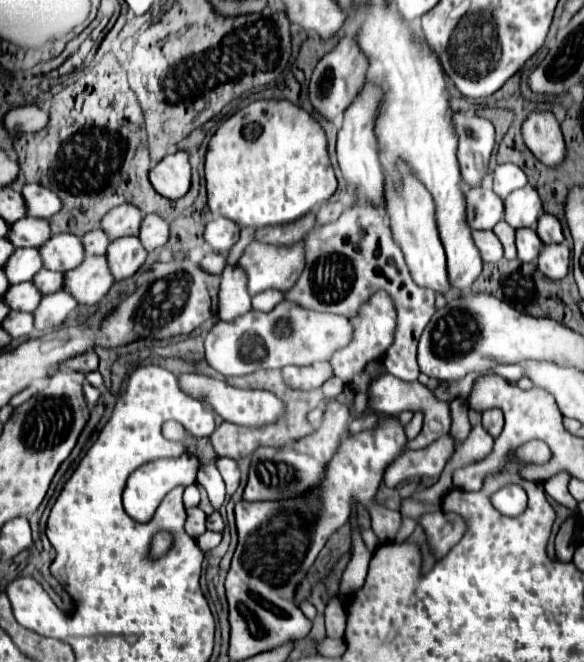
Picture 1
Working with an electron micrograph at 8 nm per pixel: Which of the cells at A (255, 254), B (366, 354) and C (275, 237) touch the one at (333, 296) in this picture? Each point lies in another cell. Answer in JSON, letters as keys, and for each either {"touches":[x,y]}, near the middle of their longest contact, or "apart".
{"A":{"touches":[301,268]},"B":{"touches":[396,314]},"C":{"touches":[308,232]}}

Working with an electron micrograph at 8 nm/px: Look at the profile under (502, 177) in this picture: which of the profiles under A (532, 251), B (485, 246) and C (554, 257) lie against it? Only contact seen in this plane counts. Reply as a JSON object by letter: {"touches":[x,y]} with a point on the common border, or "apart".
{"A":"apart","B":"apart","C":"apart"}

